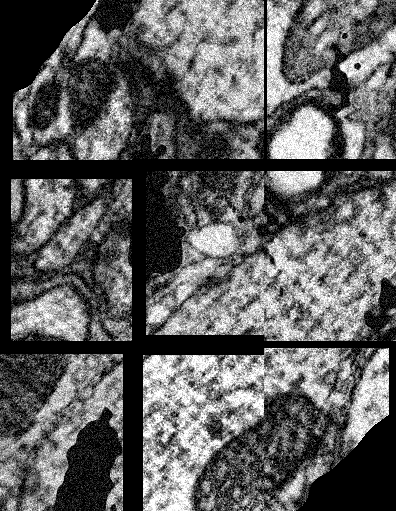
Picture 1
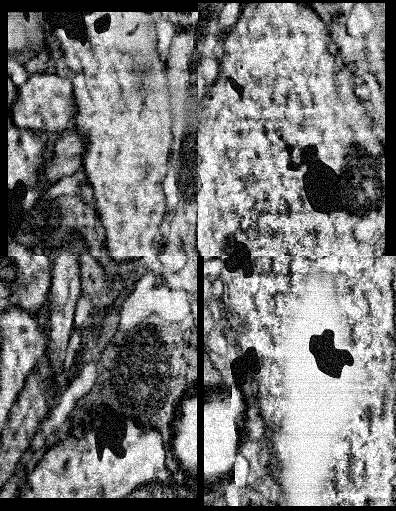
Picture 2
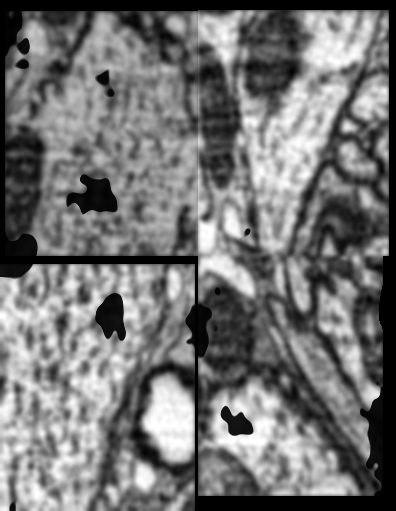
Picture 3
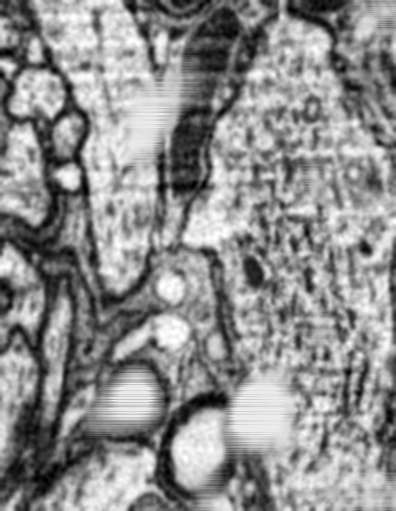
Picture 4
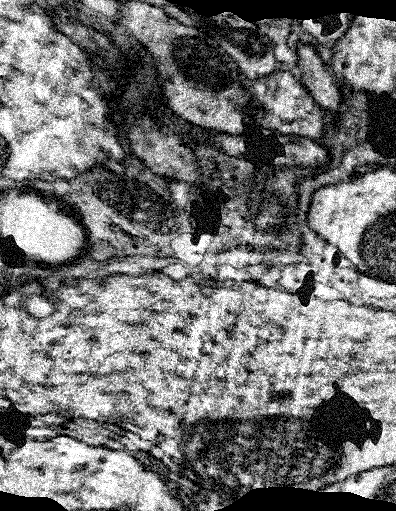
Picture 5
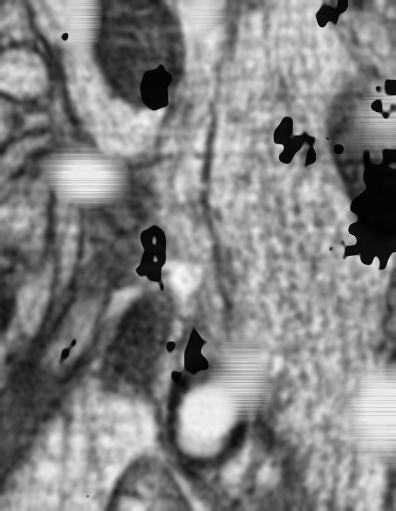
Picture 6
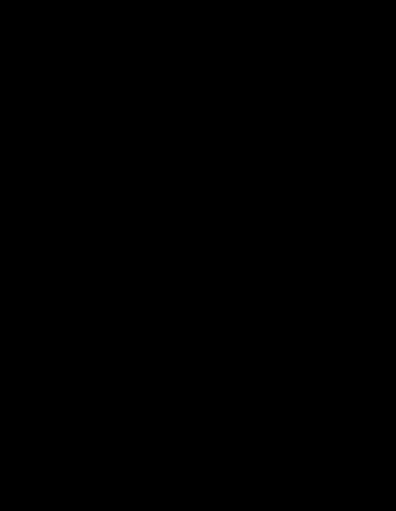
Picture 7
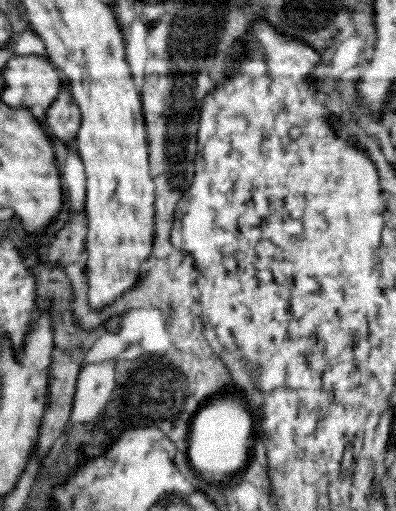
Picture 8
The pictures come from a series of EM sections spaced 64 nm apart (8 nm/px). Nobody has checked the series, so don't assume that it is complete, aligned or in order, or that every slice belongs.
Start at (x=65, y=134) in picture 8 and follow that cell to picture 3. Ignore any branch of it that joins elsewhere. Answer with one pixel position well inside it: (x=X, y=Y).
(x=348, y=158)

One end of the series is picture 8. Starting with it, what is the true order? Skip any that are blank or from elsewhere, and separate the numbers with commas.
8, 4, 2, 3, 6, 5, 1

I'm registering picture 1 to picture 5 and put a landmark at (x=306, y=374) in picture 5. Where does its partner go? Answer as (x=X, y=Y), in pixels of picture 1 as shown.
(x=188, y=427)

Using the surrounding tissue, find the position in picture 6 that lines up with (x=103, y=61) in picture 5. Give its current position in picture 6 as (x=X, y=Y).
(x=26, y=394)

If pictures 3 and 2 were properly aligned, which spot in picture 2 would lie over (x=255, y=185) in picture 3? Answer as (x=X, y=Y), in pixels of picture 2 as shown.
(x=157, y=194)

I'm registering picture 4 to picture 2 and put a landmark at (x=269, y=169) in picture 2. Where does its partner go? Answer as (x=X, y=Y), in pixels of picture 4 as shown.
(x=281, y=168)

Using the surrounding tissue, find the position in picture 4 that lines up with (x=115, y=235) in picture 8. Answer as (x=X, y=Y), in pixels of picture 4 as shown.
(x=117, y=238)

